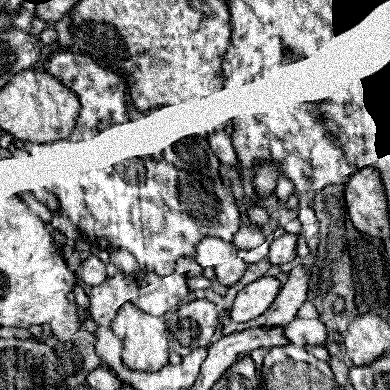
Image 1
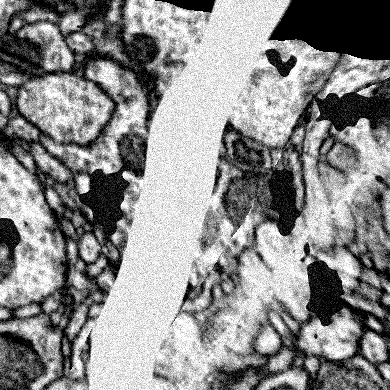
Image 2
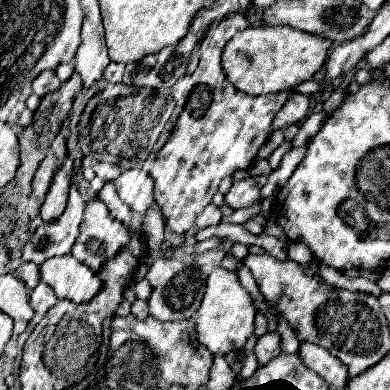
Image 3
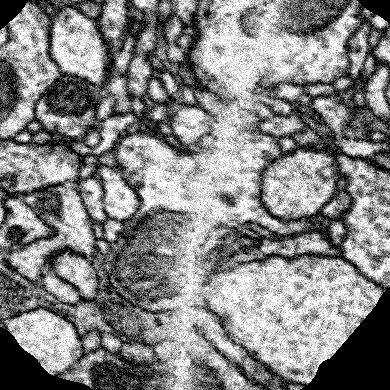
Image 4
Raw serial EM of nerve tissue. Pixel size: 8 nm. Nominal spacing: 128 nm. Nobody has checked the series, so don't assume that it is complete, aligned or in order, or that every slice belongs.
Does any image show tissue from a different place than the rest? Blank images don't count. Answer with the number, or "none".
none

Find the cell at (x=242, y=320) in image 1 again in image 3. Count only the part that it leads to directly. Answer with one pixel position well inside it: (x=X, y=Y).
(x=100, y=236)

